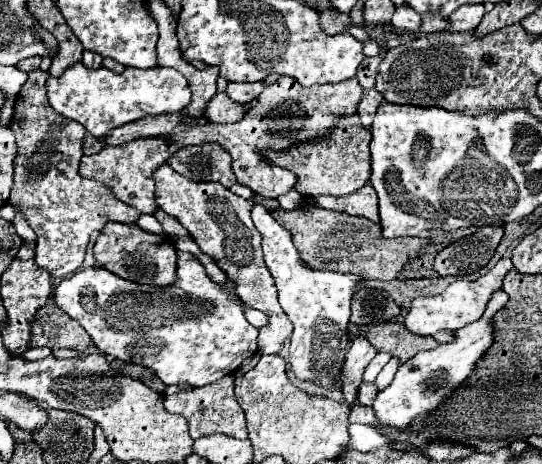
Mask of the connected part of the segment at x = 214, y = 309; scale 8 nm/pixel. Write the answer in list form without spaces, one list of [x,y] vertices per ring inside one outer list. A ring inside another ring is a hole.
[[[178,251],[176,267],[176,281],[170,287],[152,287],[150,291],[102,267],[88,267],[62,279],[52,293],[52,301],[88,331],[102,353],[152,369],[164,385],[188,383],[192,387],[202,387],[232,375],[244,359],[256,353],[258,329],[246,321],[244,303],[238,299],[234,281],[226,281],[224,285],[212,281],[200,259],[186,251]]]

